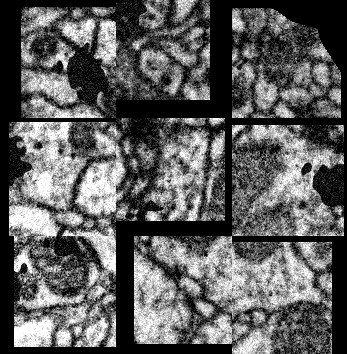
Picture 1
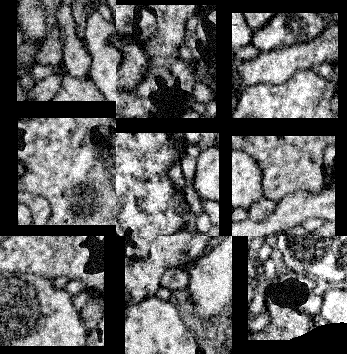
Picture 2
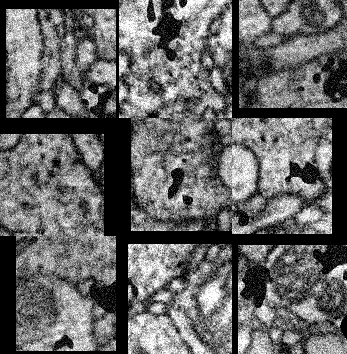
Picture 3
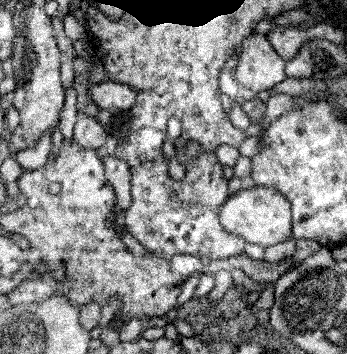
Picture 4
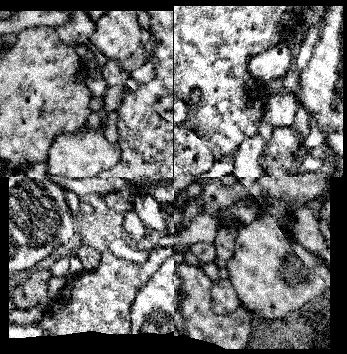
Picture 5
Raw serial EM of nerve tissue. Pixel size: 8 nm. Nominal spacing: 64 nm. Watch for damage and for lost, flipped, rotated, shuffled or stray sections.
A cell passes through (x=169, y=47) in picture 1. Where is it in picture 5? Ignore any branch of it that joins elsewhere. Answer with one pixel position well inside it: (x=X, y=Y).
(x=272, y=64)

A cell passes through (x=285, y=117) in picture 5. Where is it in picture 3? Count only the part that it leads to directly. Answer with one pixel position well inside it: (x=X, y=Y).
(x=69, y=99)

